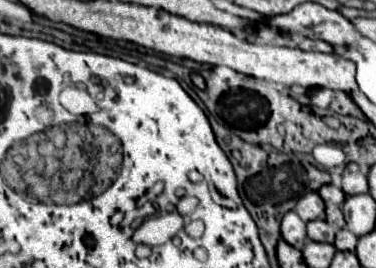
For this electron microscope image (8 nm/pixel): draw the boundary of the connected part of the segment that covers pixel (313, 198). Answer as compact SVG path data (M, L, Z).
M307 193L299 199L295 211L297 215L303 219L303 221L313 221L313 219L319 219L323 215L323 209L325 209L325 203L323 199L319 197L319 193Z

